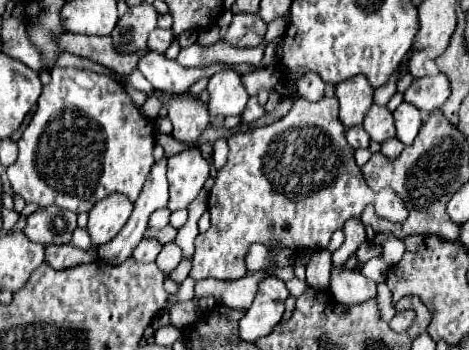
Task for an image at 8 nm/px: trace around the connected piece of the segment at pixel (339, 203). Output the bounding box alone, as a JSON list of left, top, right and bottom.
[190,94,374,280]

